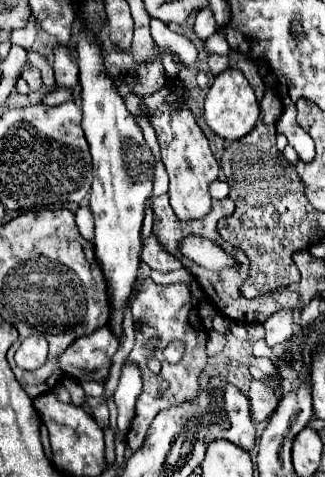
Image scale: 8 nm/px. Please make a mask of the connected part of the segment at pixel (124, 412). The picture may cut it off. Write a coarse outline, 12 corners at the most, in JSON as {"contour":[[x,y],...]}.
{"contour":[[121,367],[117,391],[117,429],[127,433],[135,401],[141,395],[141,369]]}

